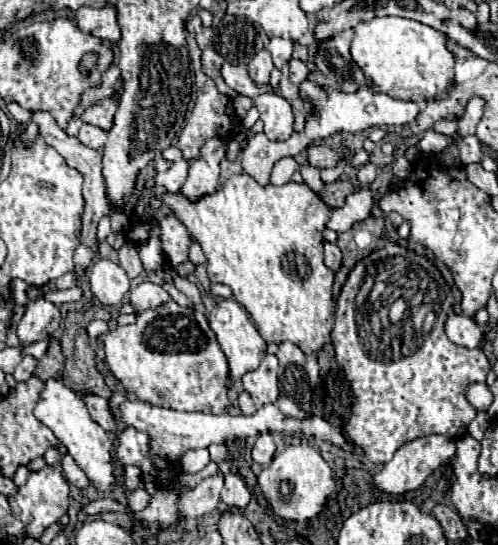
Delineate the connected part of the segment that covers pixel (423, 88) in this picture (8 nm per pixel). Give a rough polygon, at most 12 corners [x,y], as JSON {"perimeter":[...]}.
{"perimeter":[[412,19],[354,27],[352,59],[418,103],[454,85],[444,35]]}

